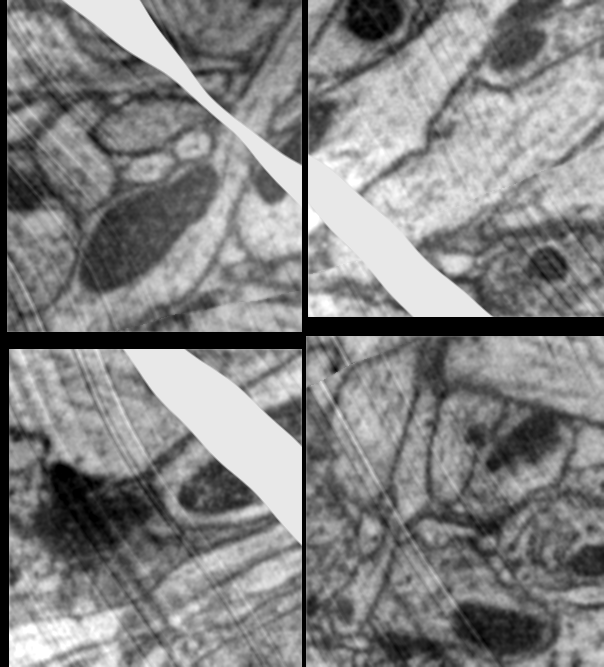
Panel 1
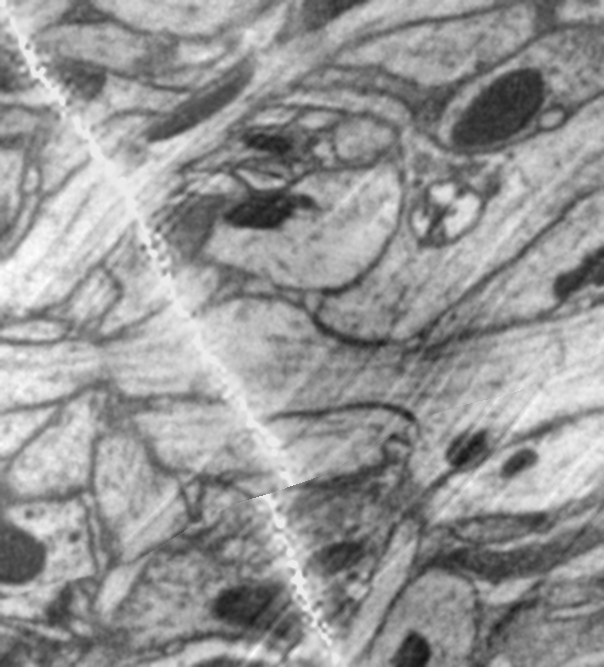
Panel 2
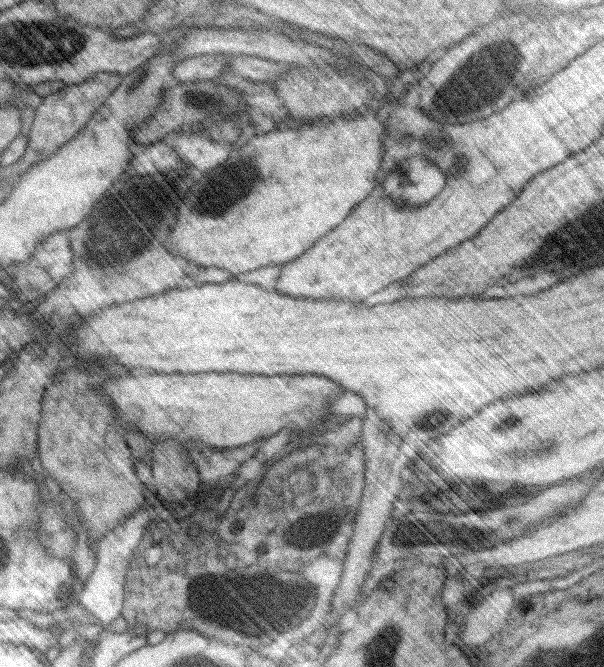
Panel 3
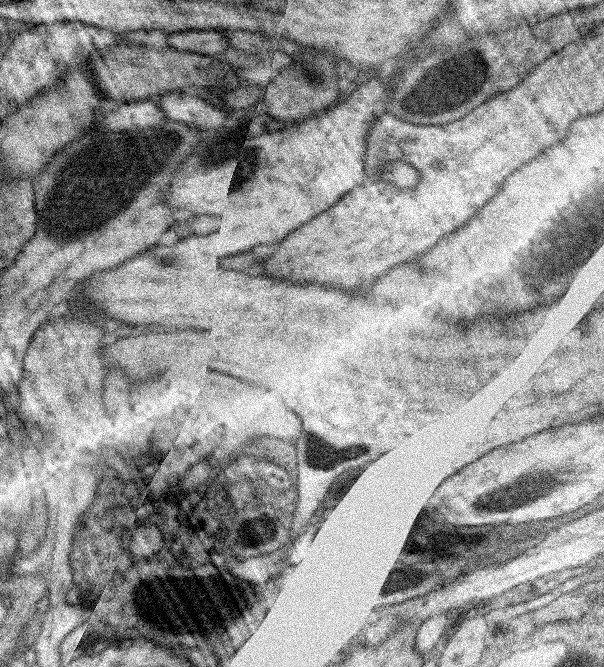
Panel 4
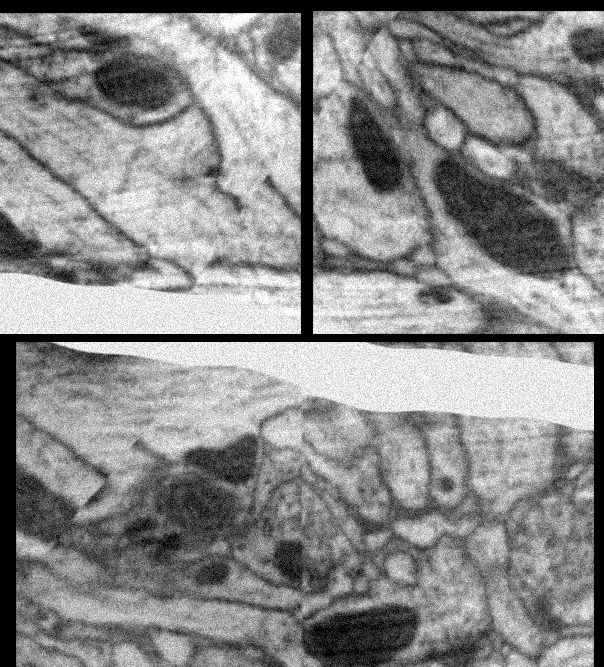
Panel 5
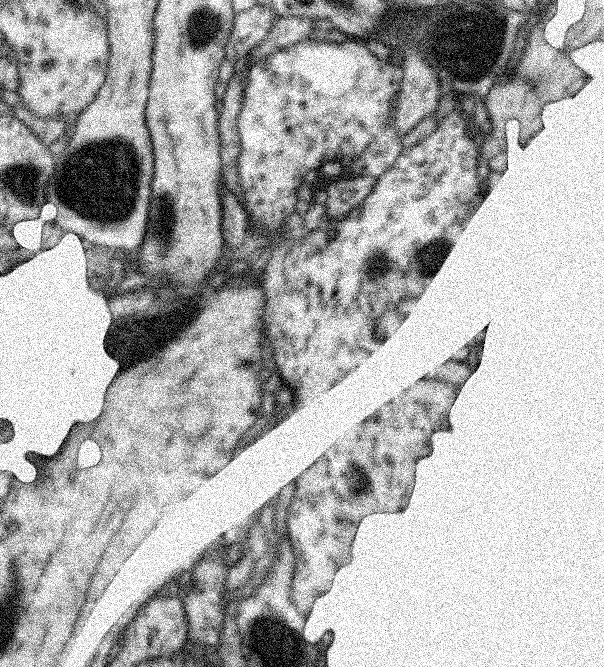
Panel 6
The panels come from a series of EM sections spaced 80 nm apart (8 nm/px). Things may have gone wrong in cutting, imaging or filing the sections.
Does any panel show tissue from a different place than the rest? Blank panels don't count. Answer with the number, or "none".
6

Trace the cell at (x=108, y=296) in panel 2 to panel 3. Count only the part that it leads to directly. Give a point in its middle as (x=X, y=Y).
(x=51, y=265)

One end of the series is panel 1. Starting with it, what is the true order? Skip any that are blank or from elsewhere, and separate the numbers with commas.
1, 5, 4, 3, 2

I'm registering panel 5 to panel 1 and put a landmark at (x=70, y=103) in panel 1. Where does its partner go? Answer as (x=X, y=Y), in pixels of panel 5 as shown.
(x=555, y=85)

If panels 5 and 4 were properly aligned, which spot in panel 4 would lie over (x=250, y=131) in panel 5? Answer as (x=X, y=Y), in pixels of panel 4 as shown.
(x=340, y=141)

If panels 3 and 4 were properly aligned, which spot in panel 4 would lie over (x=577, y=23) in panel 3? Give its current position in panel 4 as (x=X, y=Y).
(x=543, y=28)

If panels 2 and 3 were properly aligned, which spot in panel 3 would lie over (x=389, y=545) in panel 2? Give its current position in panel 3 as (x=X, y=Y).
(x=357, y=522)

